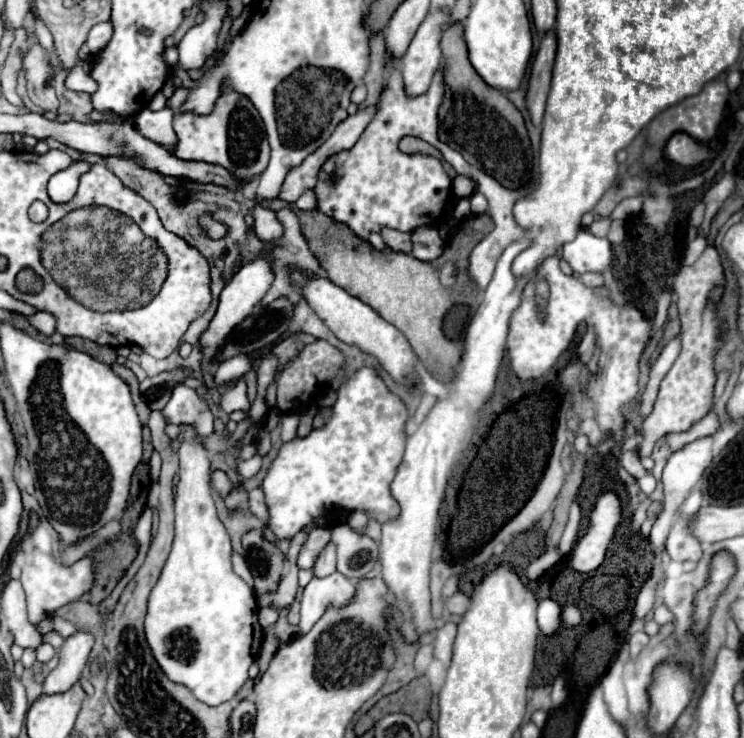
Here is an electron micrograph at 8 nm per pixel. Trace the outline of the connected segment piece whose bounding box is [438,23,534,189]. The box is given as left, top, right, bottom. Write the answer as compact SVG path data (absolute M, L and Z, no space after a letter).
M456 23L444 31L442 55L442 67L446 73L446 97L440 105L438 137L456 149L470 165L478 169L482 167L500 185L508 189L530 187L534 183L534 163L524 117L502 91L488 87L472 69L462 23Z

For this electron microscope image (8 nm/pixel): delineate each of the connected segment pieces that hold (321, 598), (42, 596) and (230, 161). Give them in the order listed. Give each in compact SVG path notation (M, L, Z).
M338 571L328 577L312 577L304 587L302 609L300 609L300 633L308 633L312 625L322 617L328 605L346 605L354 595L354 585Z
M38 555L34 563L24 565L20 581L22 581L22 587L26 591L30 621L42 621L44 617L50 617L58 607L86 595L94 585L94 573L96 573L94 561L88 557L80 559L72 567L62 567L50 555Z
M226 85L222 87L222 93L212 113L208 115L196 115L190 111L176 113L174 131L178 135L178 143L174 149L176 157L184 161L204 161L204 163L226 167L236 179L238 189L258 179L268 167L270 145L268 145L268 137L266 137L266 129L260 119L260 113L244 95L232 91Z

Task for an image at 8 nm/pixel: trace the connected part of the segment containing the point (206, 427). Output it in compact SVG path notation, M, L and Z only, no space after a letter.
M176 385L168 405L164 407L164 415L174 423L192 423L202 437L212 435L212 413L204 399L196 395L194 389L186 385Z

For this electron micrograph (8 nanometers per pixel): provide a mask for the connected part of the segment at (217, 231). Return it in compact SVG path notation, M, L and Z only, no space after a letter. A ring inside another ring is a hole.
M204 217L204 219L202 219L202 227L208 231L210 237L222 237L222 235L226 233L224 225L220 225L218 221L212 221L210 217Z

